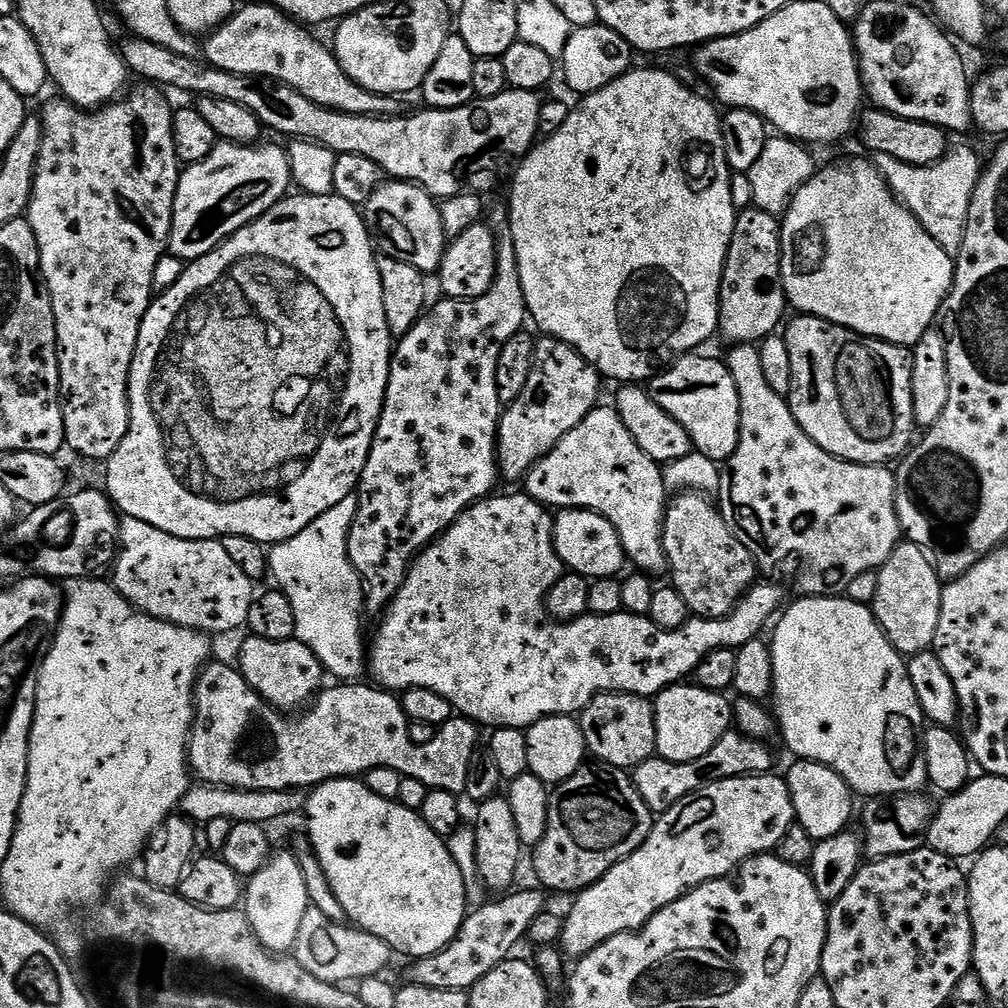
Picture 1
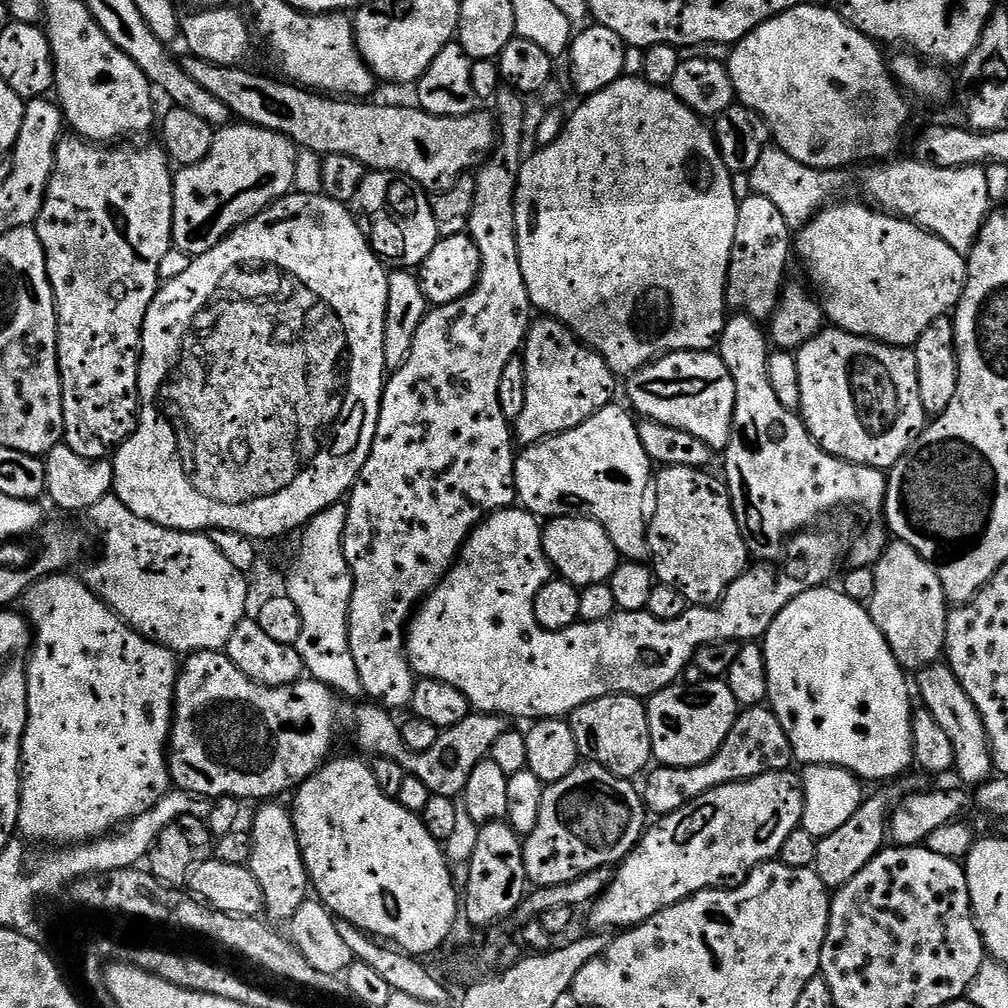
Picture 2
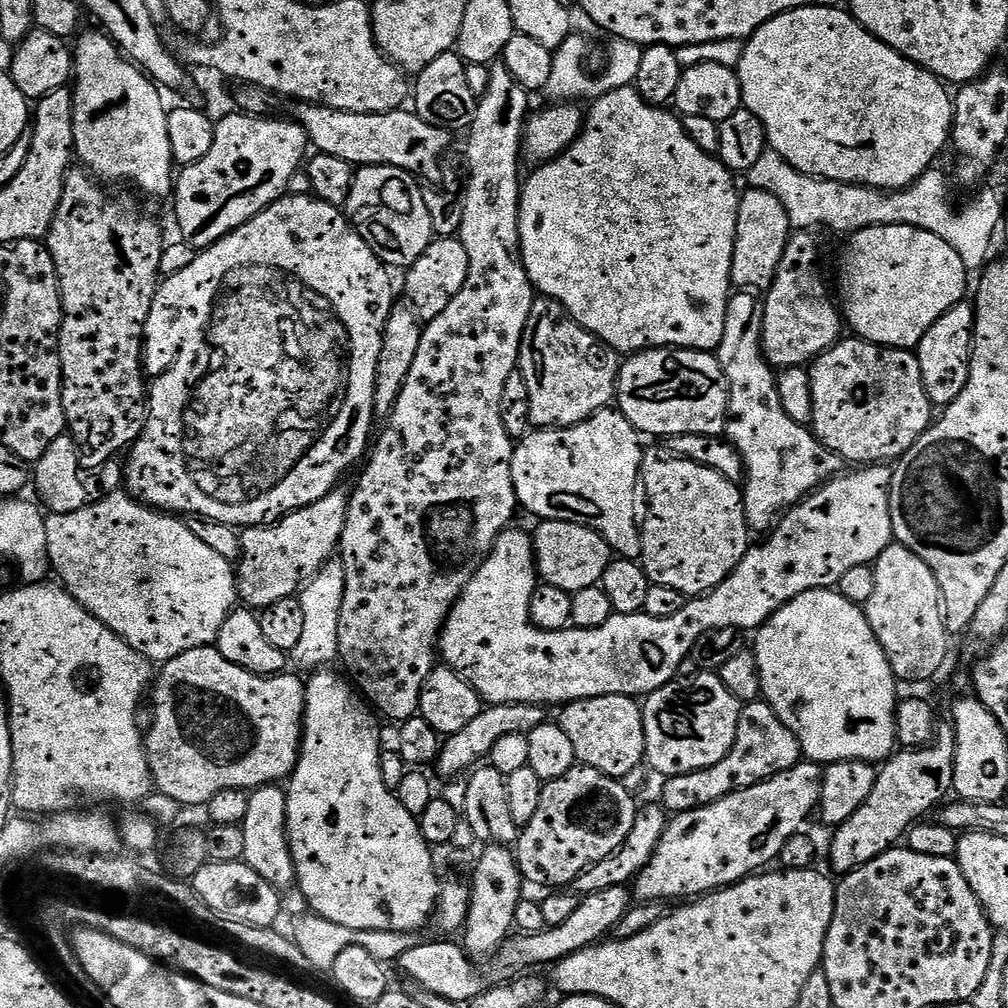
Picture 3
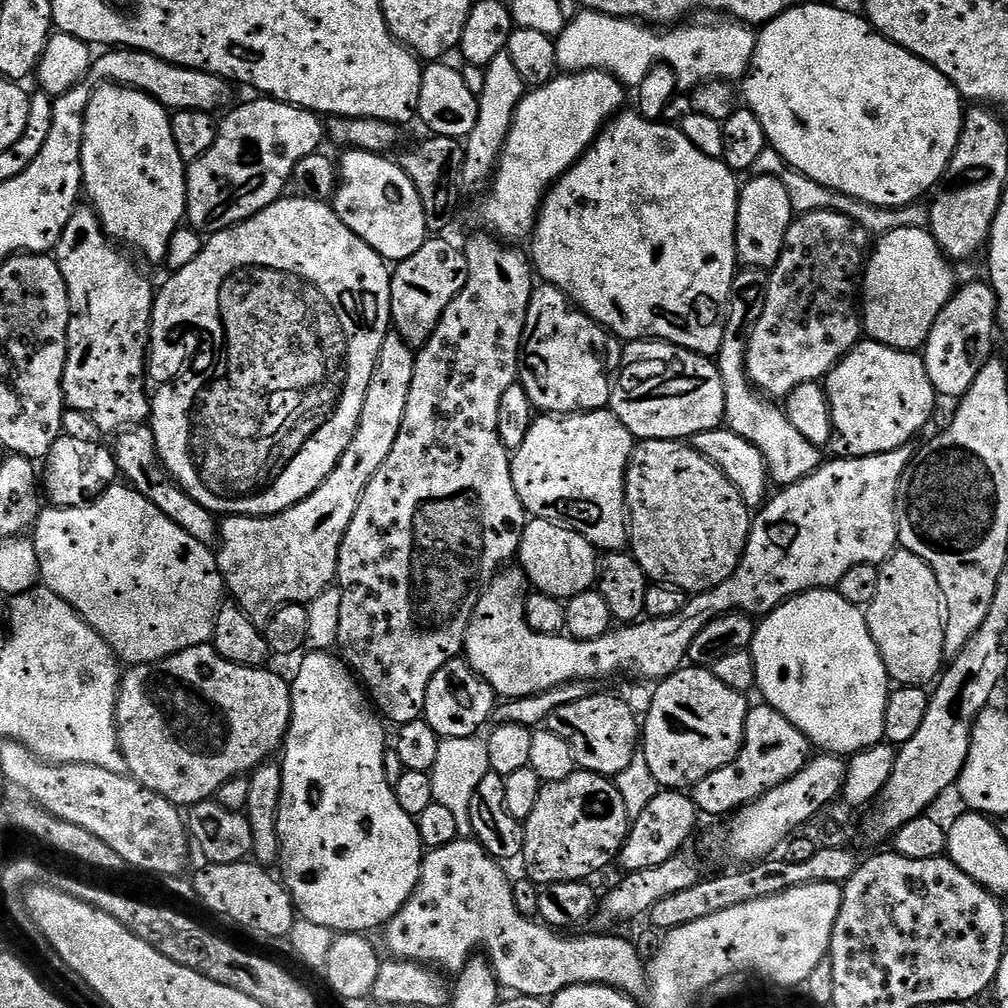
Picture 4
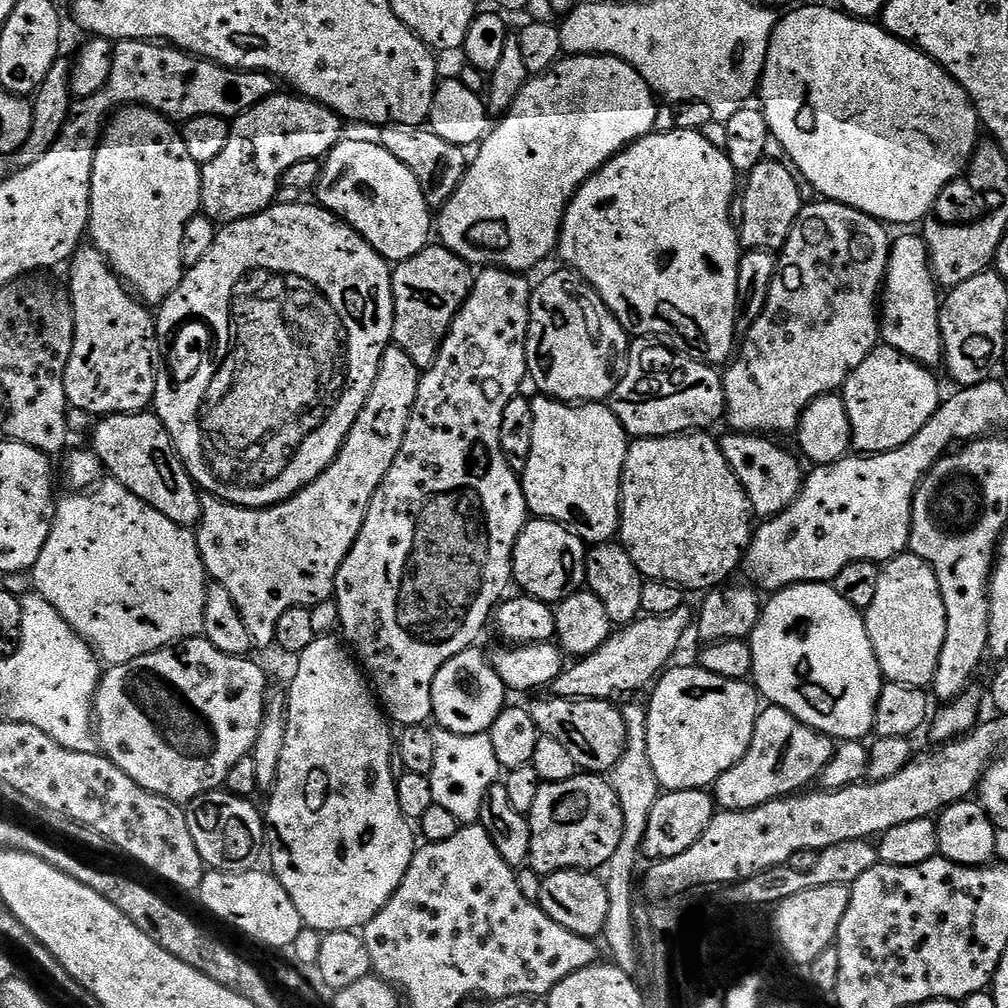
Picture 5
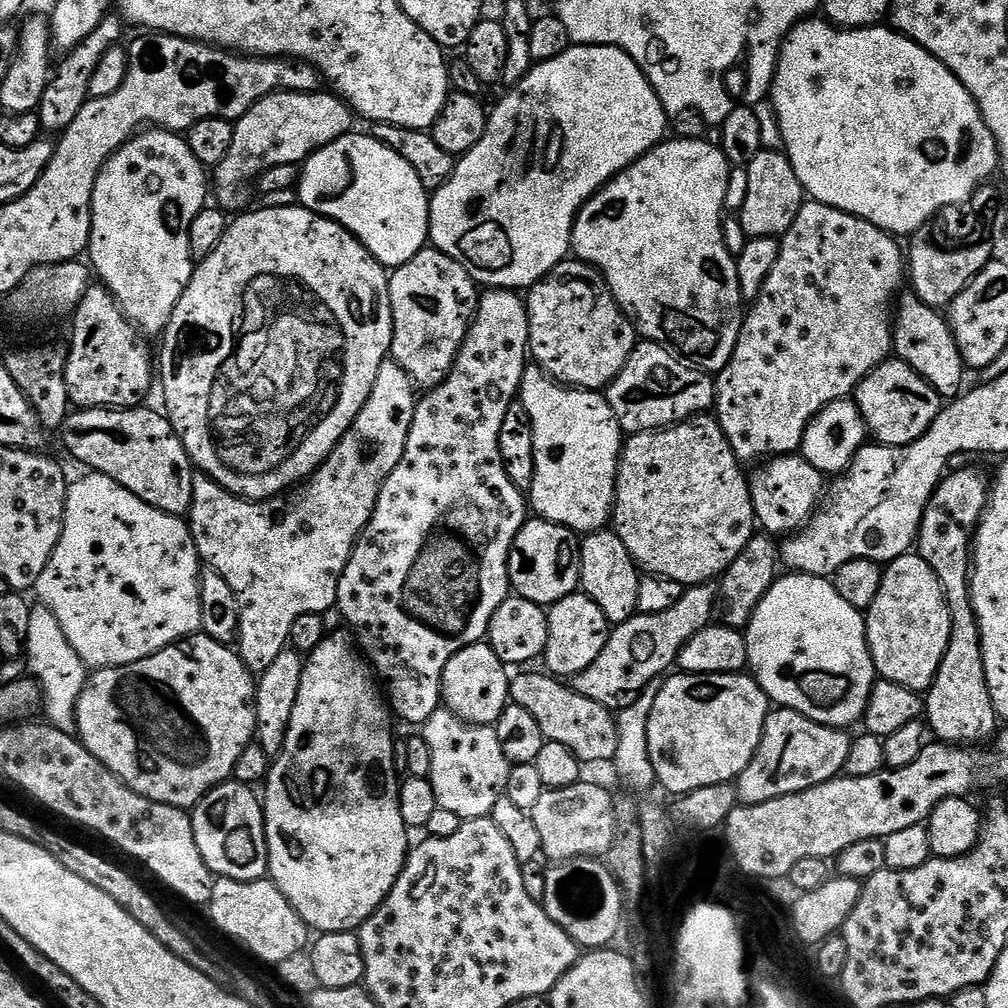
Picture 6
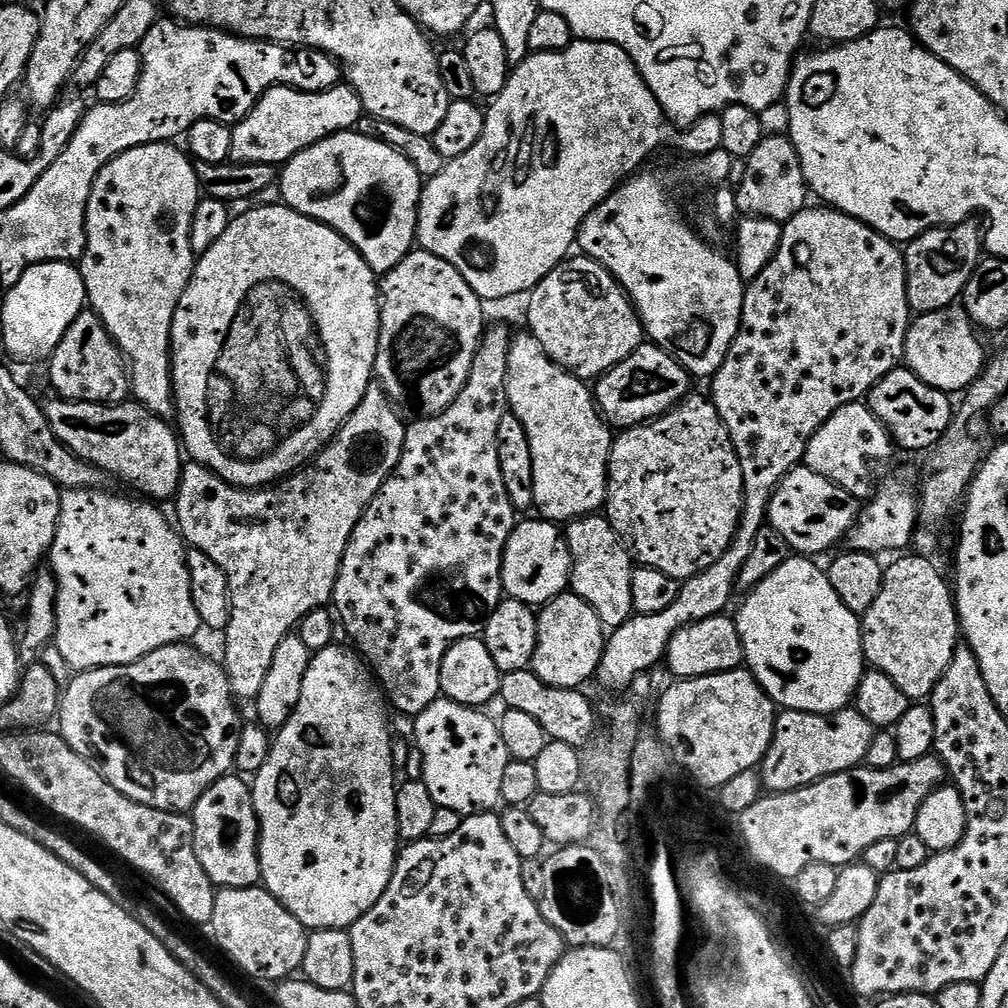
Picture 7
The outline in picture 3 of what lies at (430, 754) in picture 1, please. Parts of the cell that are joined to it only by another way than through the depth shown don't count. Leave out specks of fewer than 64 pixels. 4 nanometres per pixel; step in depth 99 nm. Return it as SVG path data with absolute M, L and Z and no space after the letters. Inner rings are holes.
M214 646L186 650L186 654L178 654L178 658L163 661L155 673L150 685L150 704L152 700L152 725L147 725L144 738L144 749L148 755L148 765L152 771L152 782L155 791L161 796L174 798L182 806L200 804L207 806L210 798L222 790L242 788L251 790L261 788L263 784L280 784L291 777L300 761L300 739L304 736L304 685L303 679L281 674L278 676L259 676L250 674L250 670L242 670L242 666L234 666L234 662L226 662L222 654ZM488 704L481 707L478 718L474 718L470 726L458 730L458 734L447 737L441 743L434 768L437 768L444 776L452 776L448 778L463 777L469 770L487 761L490 750L494 750L494 742L506 738L506 734L518 734L519 732L527 734L538 730L538 726L549 723L550 716L544 712L547 711L543 704Z

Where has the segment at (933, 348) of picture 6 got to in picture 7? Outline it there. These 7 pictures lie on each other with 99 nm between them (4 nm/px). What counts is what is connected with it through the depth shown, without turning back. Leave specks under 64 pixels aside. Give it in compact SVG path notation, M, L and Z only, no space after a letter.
M953 306L943 312L925 312L917 315L908 325L903 363L931 388L949 394L963 393L986 367L984 348L976 335L978 329L963 307Z

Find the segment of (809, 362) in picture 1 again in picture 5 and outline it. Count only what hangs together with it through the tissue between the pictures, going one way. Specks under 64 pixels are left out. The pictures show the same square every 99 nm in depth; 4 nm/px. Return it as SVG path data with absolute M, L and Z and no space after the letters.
M878 346L854 370L848 375L848 381L842 389L842 399L846 406L846 414L850 418L852 427L852 448L860 454L875 454L878 452L889 452L914 438L926 422L940 409L942 395L940 396L940 384L932 377L933 373L916 360L903 356L898 350L887 346Z

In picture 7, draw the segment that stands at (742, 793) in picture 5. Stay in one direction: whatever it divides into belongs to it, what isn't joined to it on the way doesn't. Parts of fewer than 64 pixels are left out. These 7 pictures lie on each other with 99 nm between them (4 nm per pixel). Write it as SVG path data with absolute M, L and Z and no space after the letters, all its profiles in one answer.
M855 706L831 715L781 711L776 718L772 745L766 750L764 762L758 769L760 783L769 793L793 792L827 776L859 768L867 761L870 742L876 733L877 729L858 714Z

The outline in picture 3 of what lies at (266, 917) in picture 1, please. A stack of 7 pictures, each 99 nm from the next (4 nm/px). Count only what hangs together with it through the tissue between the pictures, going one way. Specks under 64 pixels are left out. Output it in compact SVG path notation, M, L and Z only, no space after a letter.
M263 784L261 788L253 788L248 792L246 802L246 818L240 825L244 839L244 858L242 863L250 866L250 870L258 870L266 882L270 882L278 890L295 885L296 867L288 845L288 827L286 826L286 802L288 793L280 784Z

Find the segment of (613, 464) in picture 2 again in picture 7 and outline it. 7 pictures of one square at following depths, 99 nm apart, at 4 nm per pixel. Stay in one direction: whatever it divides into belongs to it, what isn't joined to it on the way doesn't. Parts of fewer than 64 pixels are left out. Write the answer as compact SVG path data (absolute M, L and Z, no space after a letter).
M531 334L513 335L506 366L508 407L526 426L530 438L530 458L534 462L534 508L543 519L571 522L579 516L591 516L605 507L608 499L608 455L612 452L614 432L606 423L593 389L585 381L558 366L542 350Z

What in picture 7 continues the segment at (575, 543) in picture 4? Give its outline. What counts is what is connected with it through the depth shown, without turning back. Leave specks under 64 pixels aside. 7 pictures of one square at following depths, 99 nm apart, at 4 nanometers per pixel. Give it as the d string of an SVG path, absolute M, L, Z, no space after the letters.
M543 518L521 519L512 529L504 547L500 577L509 597L523 604L543 606L569 591L572 583L572 559L564 532L553 521Z

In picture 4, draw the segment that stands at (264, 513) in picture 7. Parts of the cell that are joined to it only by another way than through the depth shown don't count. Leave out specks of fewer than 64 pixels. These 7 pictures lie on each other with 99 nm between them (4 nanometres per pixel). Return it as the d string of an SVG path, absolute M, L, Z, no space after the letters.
M389 331L382 342L382 350L378 350L378 362L374 374L370 378L370 386L366 390L366 402L362 406L362 418L358 422L358 430L346 446L346 454L338 462L336 469L329 474L326 482L314 490L302 502L285 512L273 516L224 516L219 521L220 539L215 549L216 565L224 579L227 595L258 626L268 623L276 609L283 604L311 604L318 594L333 587L336 580L338 554L342 546L342 538L358 510L358 502L370 486L370 478L378 474L378 466L386 462L390 450L394 450L394 438L398 438L398 430L402 430L402 418L406 418L406 402L410 398L410 382L414 382L414 366L416 352L395 332Z

